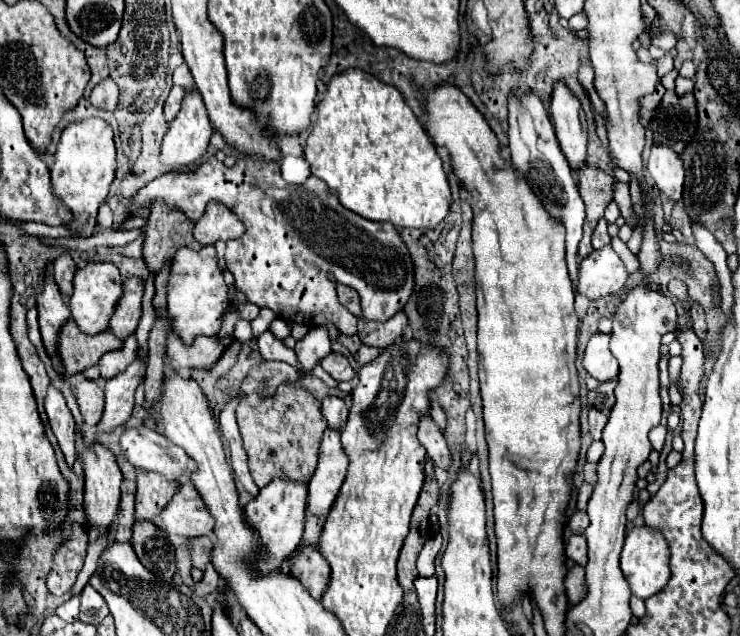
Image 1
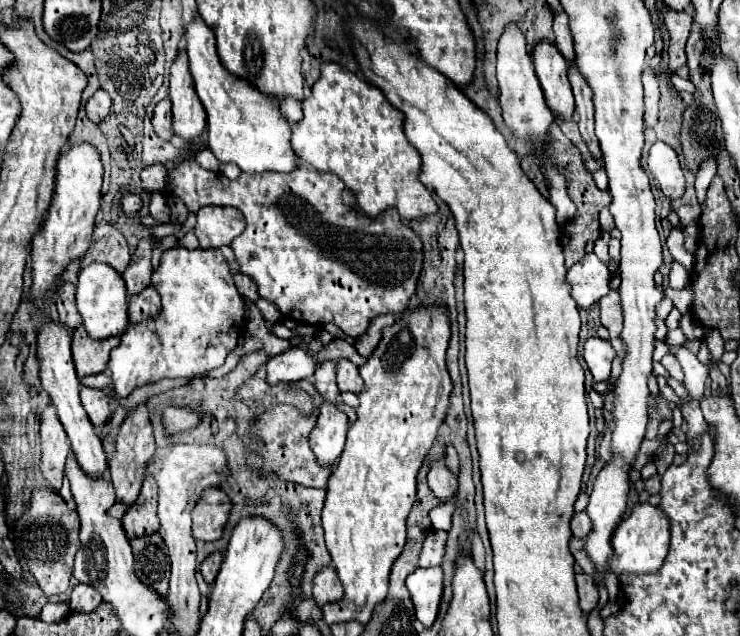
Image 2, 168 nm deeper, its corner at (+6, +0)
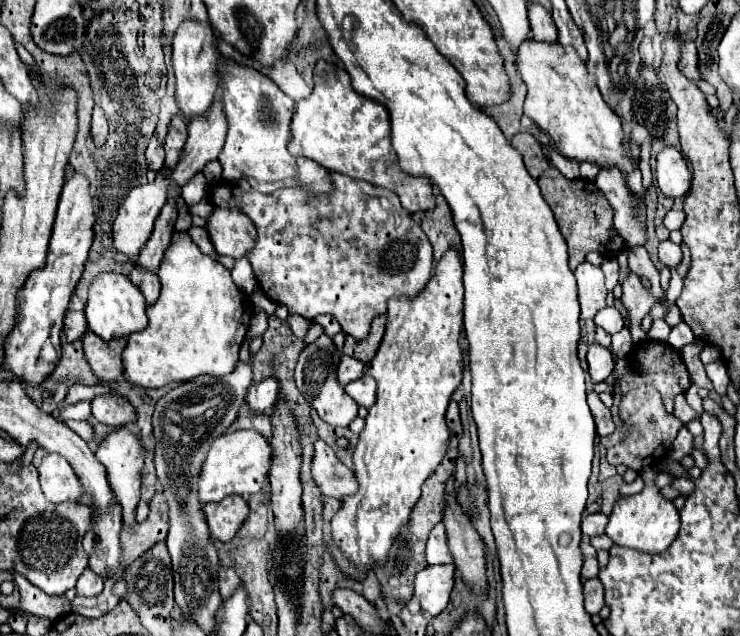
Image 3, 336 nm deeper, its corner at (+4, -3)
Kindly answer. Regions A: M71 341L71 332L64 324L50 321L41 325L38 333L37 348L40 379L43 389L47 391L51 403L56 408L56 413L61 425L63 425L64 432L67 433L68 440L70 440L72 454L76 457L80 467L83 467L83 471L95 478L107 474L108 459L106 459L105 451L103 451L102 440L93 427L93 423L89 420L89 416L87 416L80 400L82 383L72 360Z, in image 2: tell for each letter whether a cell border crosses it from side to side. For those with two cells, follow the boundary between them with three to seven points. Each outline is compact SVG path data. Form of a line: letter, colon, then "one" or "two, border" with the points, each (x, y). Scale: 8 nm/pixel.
A: one

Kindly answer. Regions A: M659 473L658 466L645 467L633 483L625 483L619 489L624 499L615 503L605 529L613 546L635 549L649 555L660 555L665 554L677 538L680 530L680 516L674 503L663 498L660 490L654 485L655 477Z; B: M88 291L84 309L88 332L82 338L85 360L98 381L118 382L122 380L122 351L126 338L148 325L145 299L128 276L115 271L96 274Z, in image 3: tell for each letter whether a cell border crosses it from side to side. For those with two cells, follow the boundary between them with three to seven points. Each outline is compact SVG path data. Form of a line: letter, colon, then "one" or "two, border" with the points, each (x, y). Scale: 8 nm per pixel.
A: two, border (640, 474), (644, 481), (642, 489), (635, 494), (627, 494), (624, 497)
B: two, border (88, 330), (104, 340), (119, 337), (125, 338)

